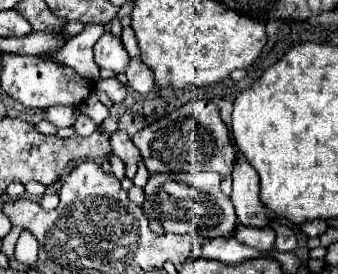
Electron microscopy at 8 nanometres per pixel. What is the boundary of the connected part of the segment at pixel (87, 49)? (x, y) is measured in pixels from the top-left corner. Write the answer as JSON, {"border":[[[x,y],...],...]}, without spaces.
{"border":[[[87,24],[85,30],[77,36],[73,36],[71,40],[67,40],[61,50],[57,50],[57,54],[43,54],[47,60],[55,62],[55,64],[65,64],[69,68],[73,68],[77,74],[97,82],[99,78],[99,66],[93,60],[93,46],[99,40],[99,36],[105,32],[103,26],[99,24]]]}

